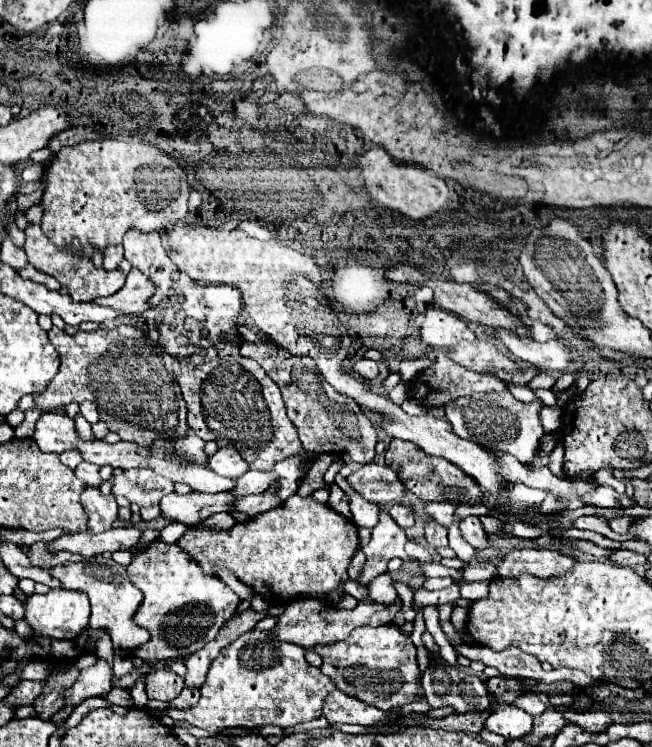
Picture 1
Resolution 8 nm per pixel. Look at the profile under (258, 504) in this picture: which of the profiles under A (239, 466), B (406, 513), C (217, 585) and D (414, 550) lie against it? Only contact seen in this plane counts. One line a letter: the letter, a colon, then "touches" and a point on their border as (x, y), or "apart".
A: apart
B: apart
C: apart
D: apart

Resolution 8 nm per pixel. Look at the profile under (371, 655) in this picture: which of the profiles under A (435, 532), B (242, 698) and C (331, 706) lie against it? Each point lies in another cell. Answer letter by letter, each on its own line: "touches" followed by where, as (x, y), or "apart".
A: apart
B: touches (327, 676)
C: touches (362, 701)

